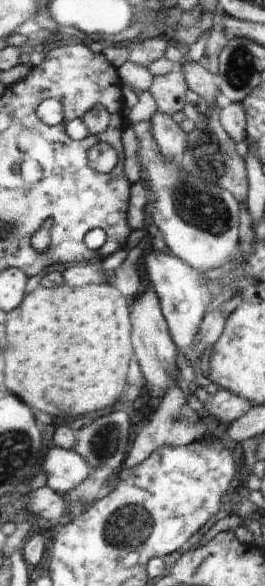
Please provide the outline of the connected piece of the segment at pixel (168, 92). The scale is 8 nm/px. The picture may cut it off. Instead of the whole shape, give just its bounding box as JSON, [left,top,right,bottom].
[148,66,187,116]

